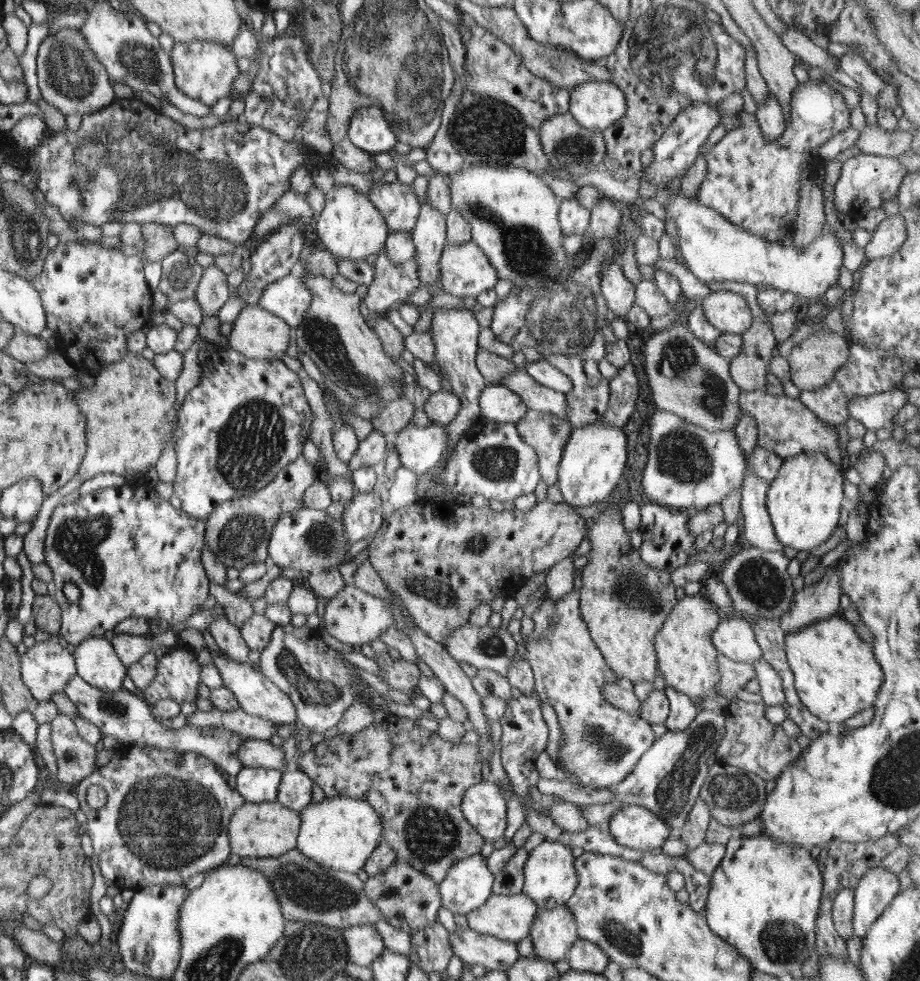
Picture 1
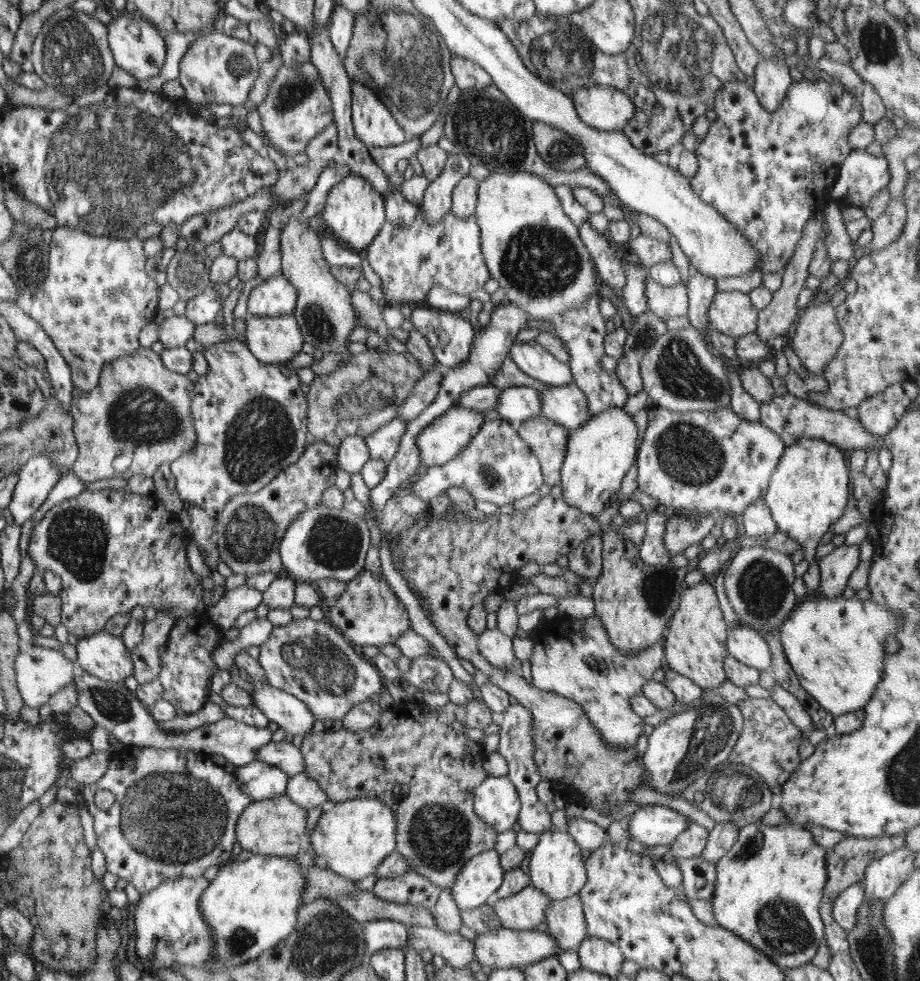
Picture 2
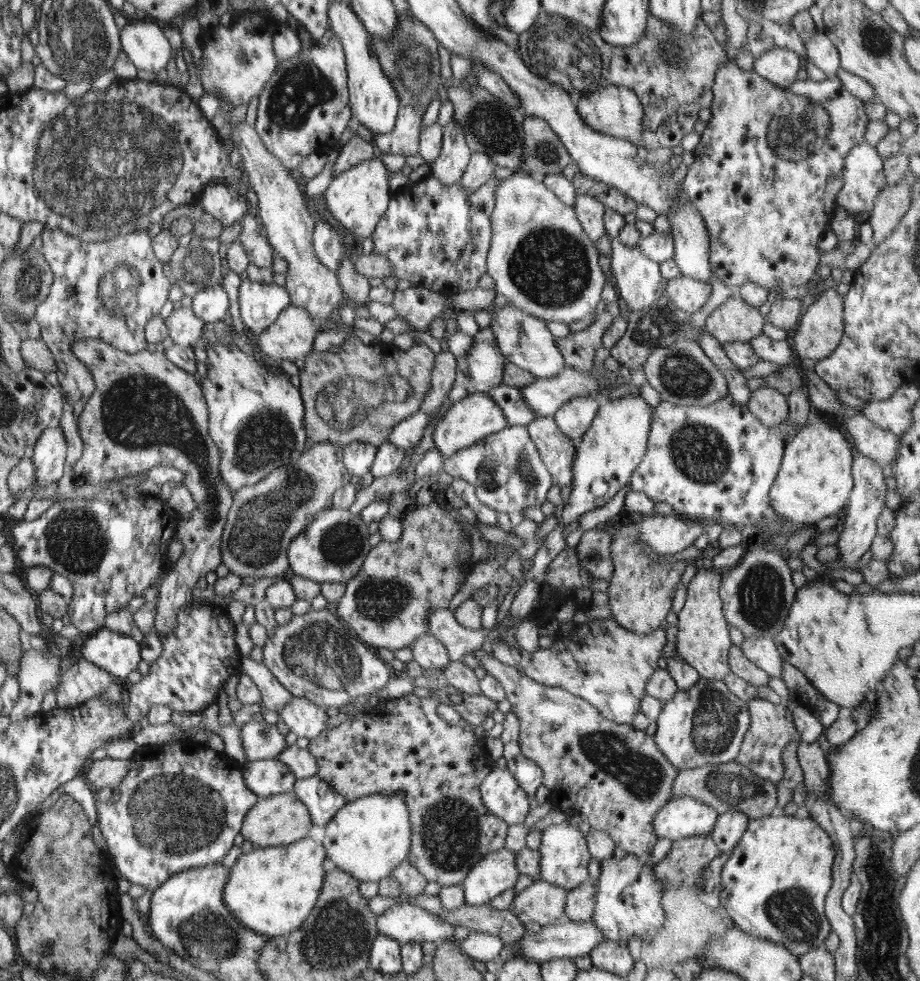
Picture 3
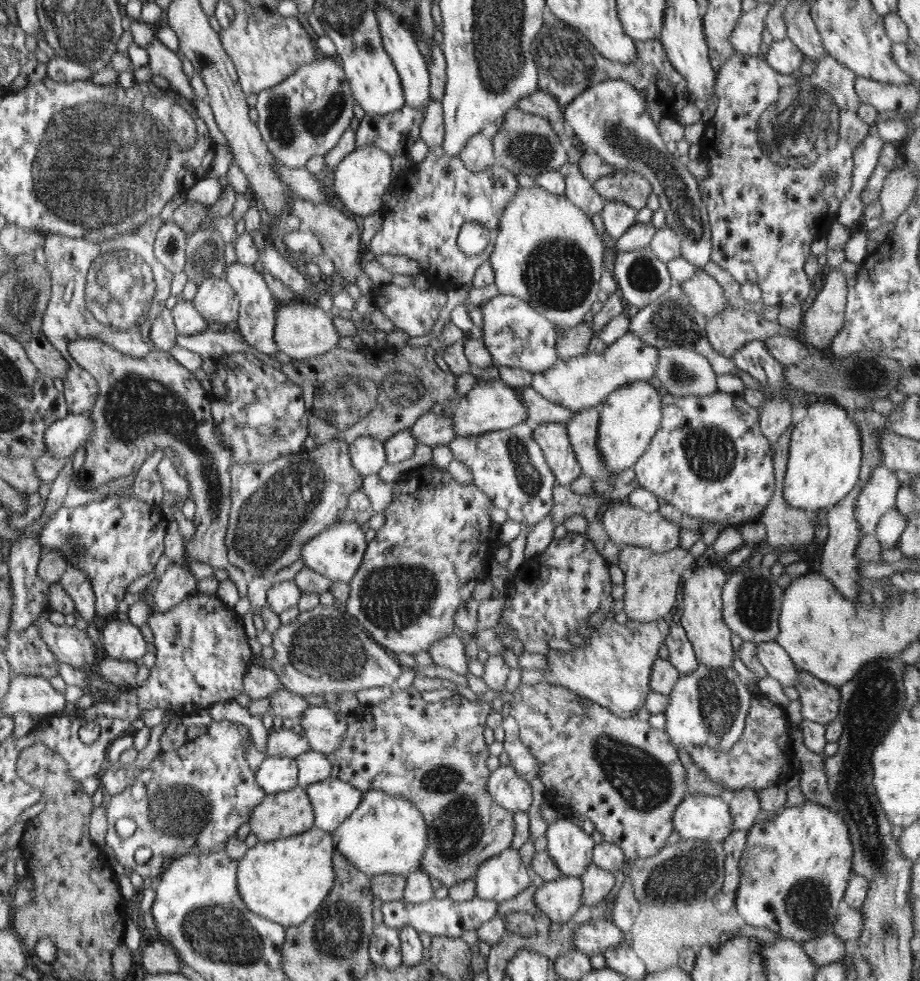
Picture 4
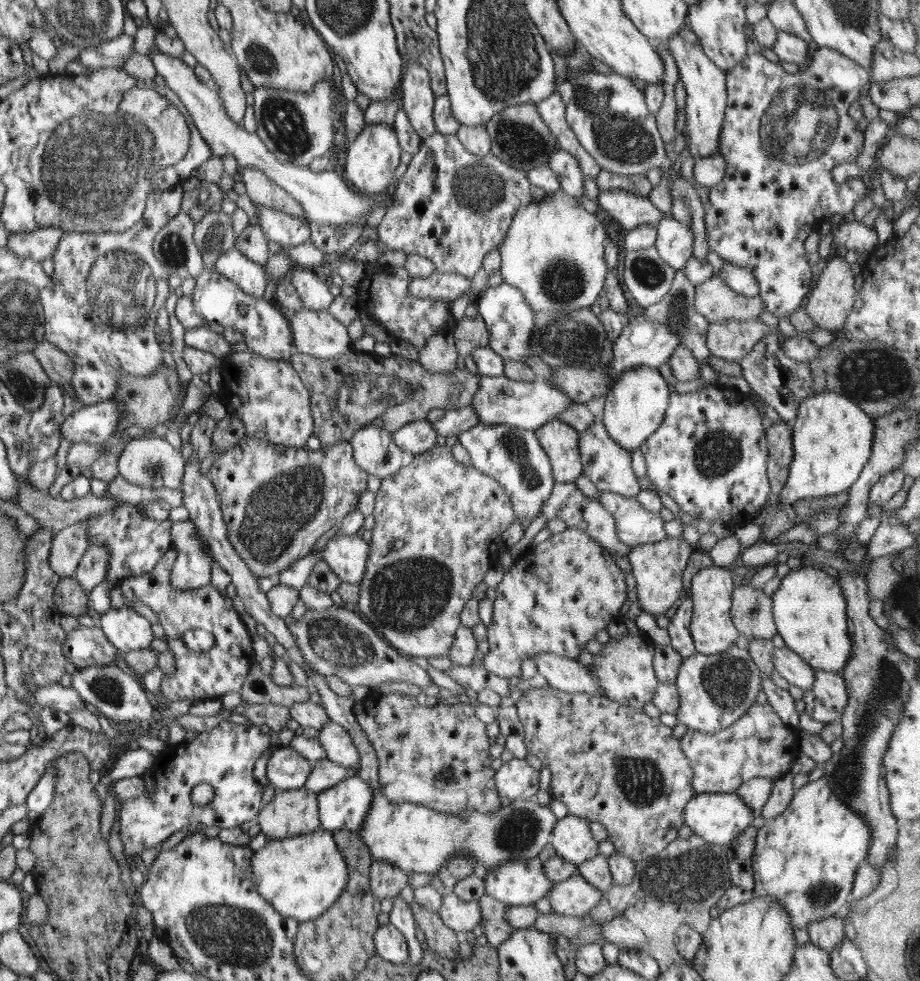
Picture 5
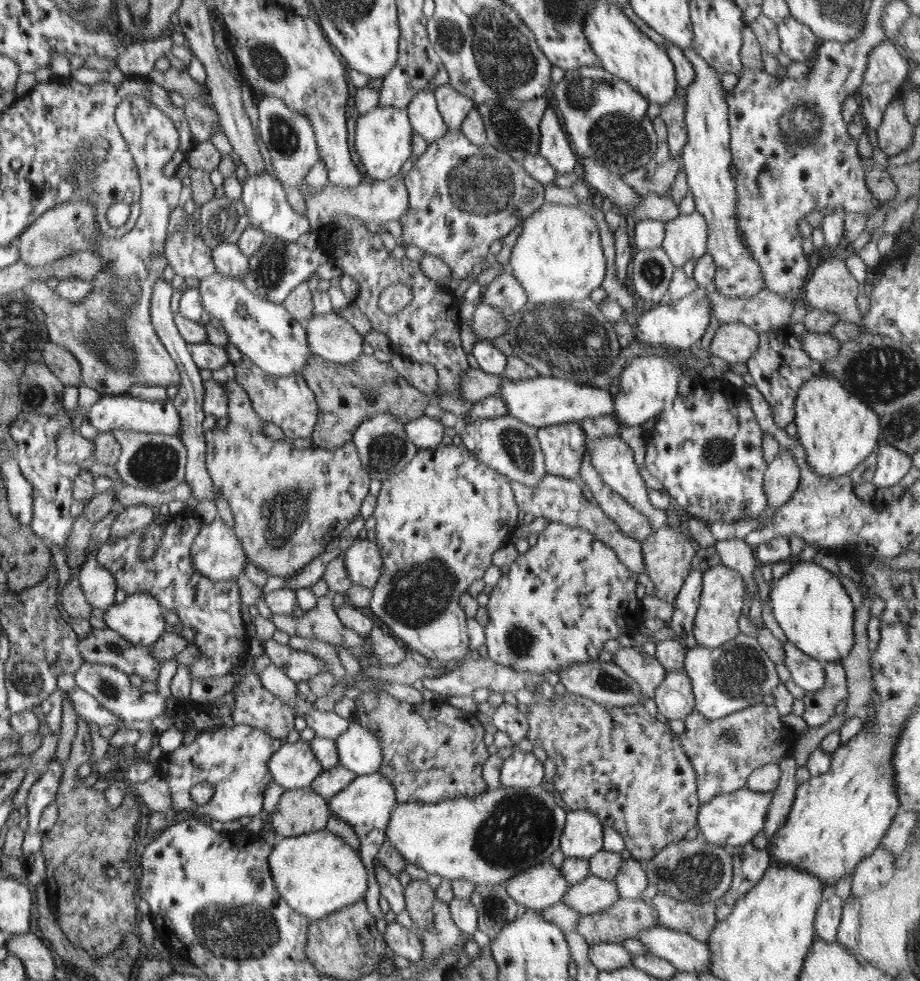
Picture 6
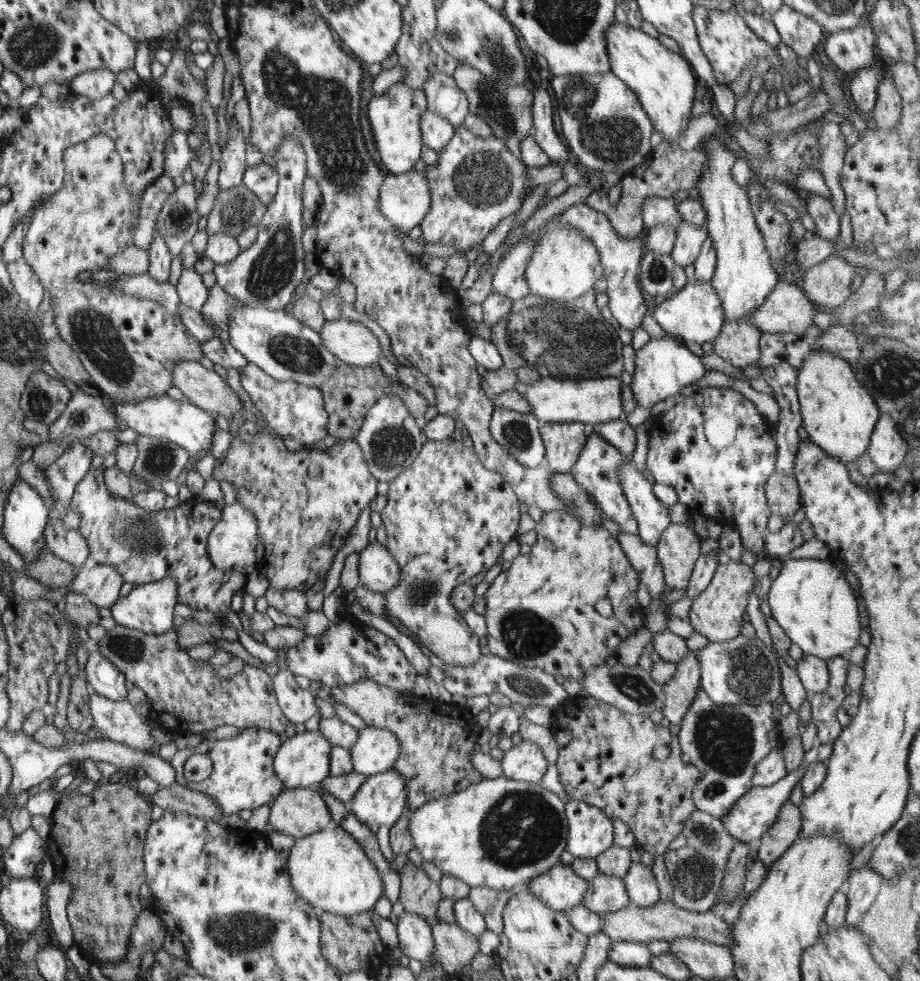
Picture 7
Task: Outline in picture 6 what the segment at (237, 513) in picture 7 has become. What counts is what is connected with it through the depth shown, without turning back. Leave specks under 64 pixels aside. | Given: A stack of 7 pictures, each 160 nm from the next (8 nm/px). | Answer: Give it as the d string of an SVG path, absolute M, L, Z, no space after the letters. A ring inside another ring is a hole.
M218 518L202 526L191 546L195 571L213 581L234 579L250 563L236 530Z

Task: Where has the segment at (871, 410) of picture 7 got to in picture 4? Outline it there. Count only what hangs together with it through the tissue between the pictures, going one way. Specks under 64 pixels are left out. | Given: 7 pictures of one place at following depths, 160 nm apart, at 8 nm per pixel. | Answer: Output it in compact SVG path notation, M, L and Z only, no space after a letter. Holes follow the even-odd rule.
M829 400L827 402L815 402L811 405L807 405L806 416L804 416L800 422L794 425L794 428L791 430L790 438L789 457L787 460L787 469L783 482L783 495L785 501L790 506L795 506L797 509L804 509L806 512L820 509L830 509L839 500L842 500L842 498L844 498L846 494L848 494L848 492L850 492L856 486L860 478L861 462L863 459L863 452L861 449L865 439L863 439L860 434L858 423L854 420L854 417L850 418L850 414L848 414L844 407L836 404L834 401Z

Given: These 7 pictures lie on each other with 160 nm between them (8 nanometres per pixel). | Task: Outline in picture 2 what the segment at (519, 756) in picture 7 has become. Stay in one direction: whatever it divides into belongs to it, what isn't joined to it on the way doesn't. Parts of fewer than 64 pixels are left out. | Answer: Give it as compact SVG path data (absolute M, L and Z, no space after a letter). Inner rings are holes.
M489 776L476 789L474 812L497 833L517 826L521 804L514 784L507 776Z

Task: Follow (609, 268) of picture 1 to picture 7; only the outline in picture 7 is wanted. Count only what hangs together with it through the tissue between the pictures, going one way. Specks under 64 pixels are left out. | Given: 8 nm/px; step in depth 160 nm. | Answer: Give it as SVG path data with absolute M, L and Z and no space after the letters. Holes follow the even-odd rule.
M531 84L533 91L533 130L532 135L538 146L547 154L550 162L558 163L568 160L569 150L558 137L559 134L554 128L554 118L552 118L552 102L546 89L541 86Z

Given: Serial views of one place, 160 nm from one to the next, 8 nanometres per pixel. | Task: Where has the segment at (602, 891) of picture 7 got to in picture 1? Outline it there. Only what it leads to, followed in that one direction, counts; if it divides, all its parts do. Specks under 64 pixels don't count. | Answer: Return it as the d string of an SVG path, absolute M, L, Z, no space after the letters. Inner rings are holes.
M493 892L482 906L467 914L468 928L500 940L518 943L529 935L538 909L539 906L524 893L505 895Z

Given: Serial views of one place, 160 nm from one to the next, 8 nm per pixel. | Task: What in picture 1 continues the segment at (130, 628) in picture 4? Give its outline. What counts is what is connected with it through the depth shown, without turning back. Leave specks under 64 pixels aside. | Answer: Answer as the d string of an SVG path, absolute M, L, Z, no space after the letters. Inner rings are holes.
M104 636L87 638L72 650L78 675L88 684L103 691L122 688L122 680L126 676L125 664Z

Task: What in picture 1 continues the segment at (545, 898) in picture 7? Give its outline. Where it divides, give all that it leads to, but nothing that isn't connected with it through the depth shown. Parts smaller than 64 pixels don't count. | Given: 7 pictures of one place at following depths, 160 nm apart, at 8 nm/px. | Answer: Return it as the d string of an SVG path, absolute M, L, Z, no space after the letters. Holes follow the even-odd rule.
M480 853L456 862L439 884L442 906L454 914L467 915L493 893L494 879Z

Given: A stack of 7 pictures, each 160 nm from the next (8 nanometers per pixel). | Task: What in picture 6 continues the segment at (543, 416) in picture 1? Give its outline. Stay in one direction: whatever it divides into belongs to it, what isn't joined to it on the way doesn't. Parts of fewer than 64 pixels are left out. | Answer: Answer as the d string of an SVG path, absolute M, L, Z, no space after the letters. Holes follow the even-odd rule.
M564 422L537 429L546 472L574 479L579 474L581 460L585 455L586 437L579 422Z

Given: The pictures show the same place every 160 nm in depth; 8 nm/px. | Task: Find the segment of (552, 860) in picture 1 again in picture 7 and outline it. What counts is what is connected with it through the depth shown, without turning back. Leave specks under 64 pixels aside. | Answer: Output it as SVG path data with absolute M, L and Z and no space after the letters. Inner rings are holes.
M564 798L568 819L566 851L575 858L594 858L613 845L613 820L597 806Z

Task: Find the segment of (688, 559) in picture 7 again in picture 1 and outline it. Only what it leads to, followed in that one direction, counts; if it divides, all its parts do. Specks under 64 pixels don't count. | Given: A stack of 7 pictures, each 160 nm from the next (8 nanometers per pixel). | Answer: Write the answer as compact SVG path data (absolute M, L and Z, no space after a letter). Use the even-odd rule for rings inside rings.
M610 507L610 509L606 509L606 511L602 511L599 514L598 519L588 521L588 536L590 542L592 544L592 548L589 551L589 563L584 567L584 571L582 572L582 588L579 596L579 609L581 617L584 619L586 626L588 627L590 636L593 638L595 645L602 656L605 658L605 661L608 663L608 666L613 670L613 673L619 678L619 680L623 680L623 684L625 681L630 682L630 687L638 682L643 680L652 682L654 677L656 676L656 672L658 672L657 668L657 656L654 646L654 639L656 633L664 626L664 621L668 618L668 615L672 612L674 605L677 603L676 599L676 587L672 582L671 574L665 573L664 570L654 569L653 566L648 566L644 561L641 560L639 556L639 551L636 550L636 546L632 546L632 542L629 539L628 532L623 525L623 516L620 511L616 511L614 507Z

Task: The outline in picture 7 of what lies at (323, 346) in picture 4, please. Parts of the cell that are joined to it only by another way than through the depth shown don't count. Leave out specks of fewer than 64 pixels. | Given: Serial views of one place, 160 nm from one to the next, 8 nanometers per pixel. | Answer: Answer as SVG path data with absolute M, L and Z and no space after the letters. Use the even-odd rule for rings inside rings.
M327 321L320 334L324 346L342 363L364 367L380 360L378 338L360 322Z

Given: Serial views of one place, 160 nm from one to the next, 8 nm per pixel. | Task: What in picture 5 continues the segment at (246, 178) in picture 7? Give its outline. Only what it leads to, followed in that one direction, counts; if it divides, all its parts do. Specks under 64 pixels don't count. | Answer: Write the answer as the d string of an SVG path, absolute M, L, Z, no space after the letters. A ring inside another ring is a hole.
M264 205L256 206L256 216L267 241L272 240L281 247L296 247L310 239L310 227L304 216L295 217Z

